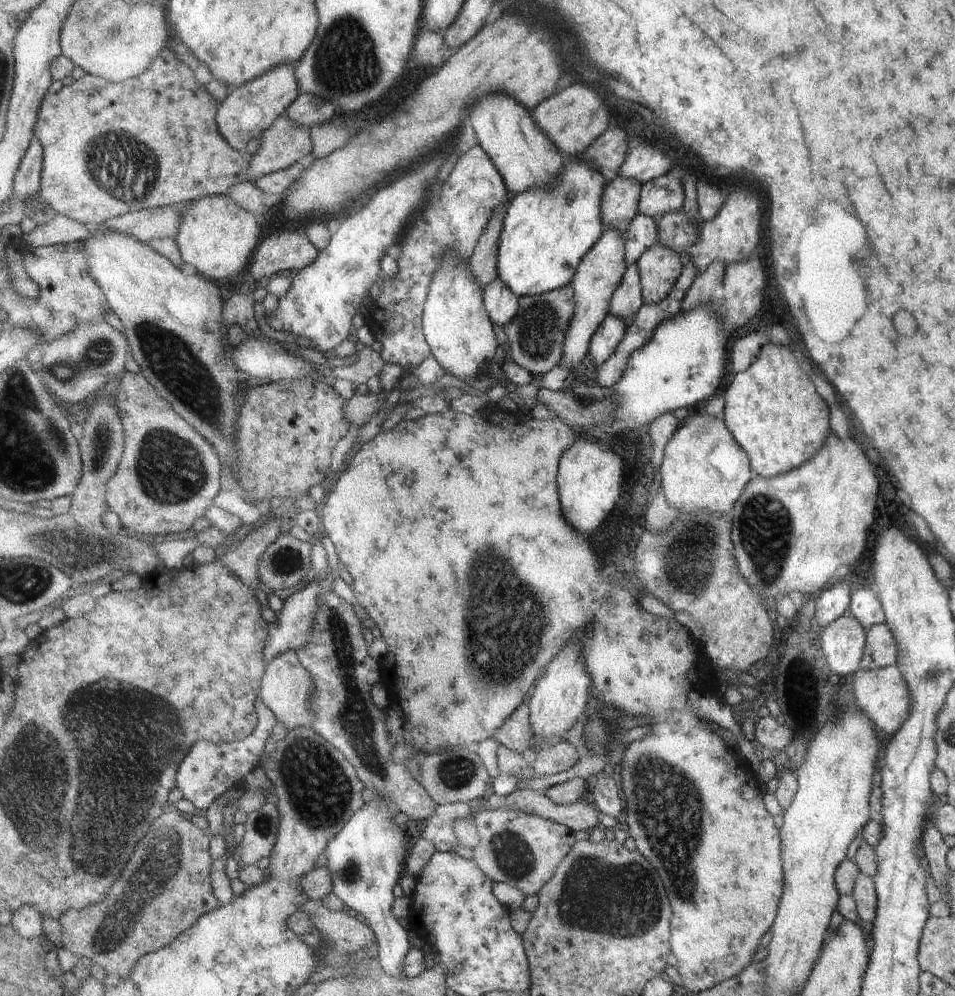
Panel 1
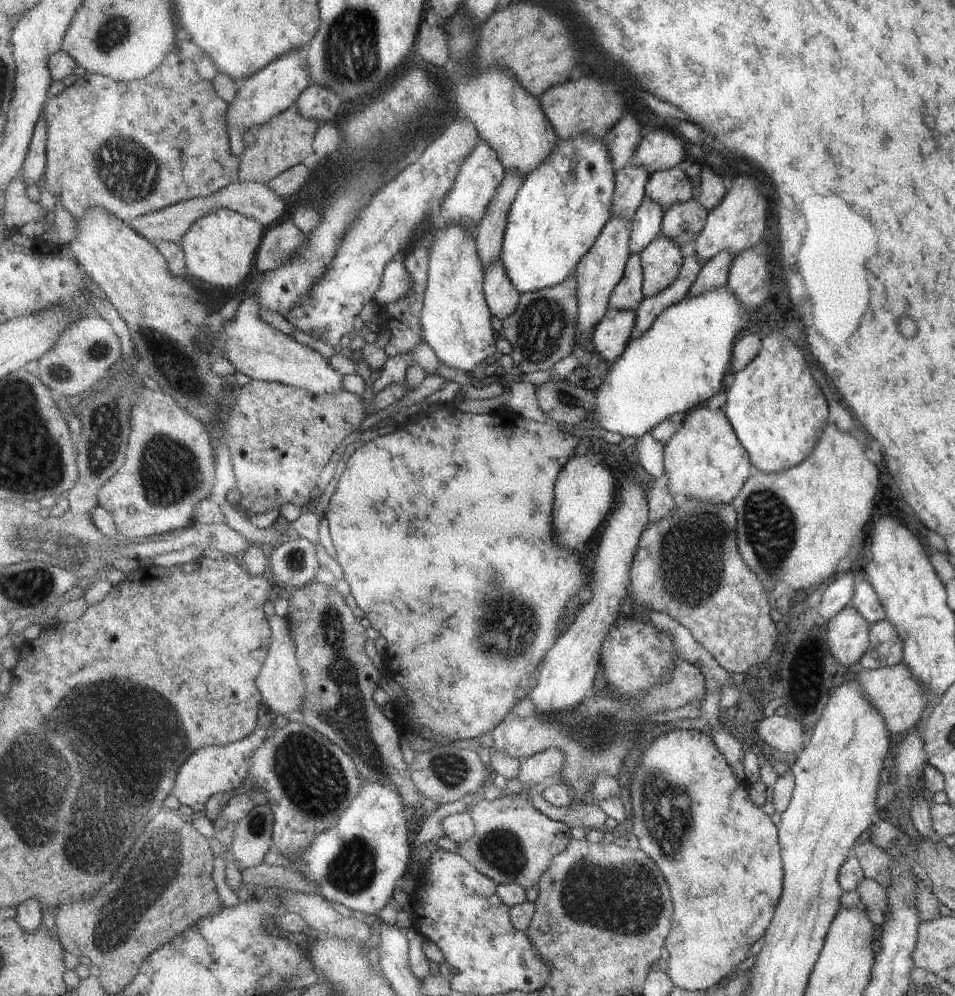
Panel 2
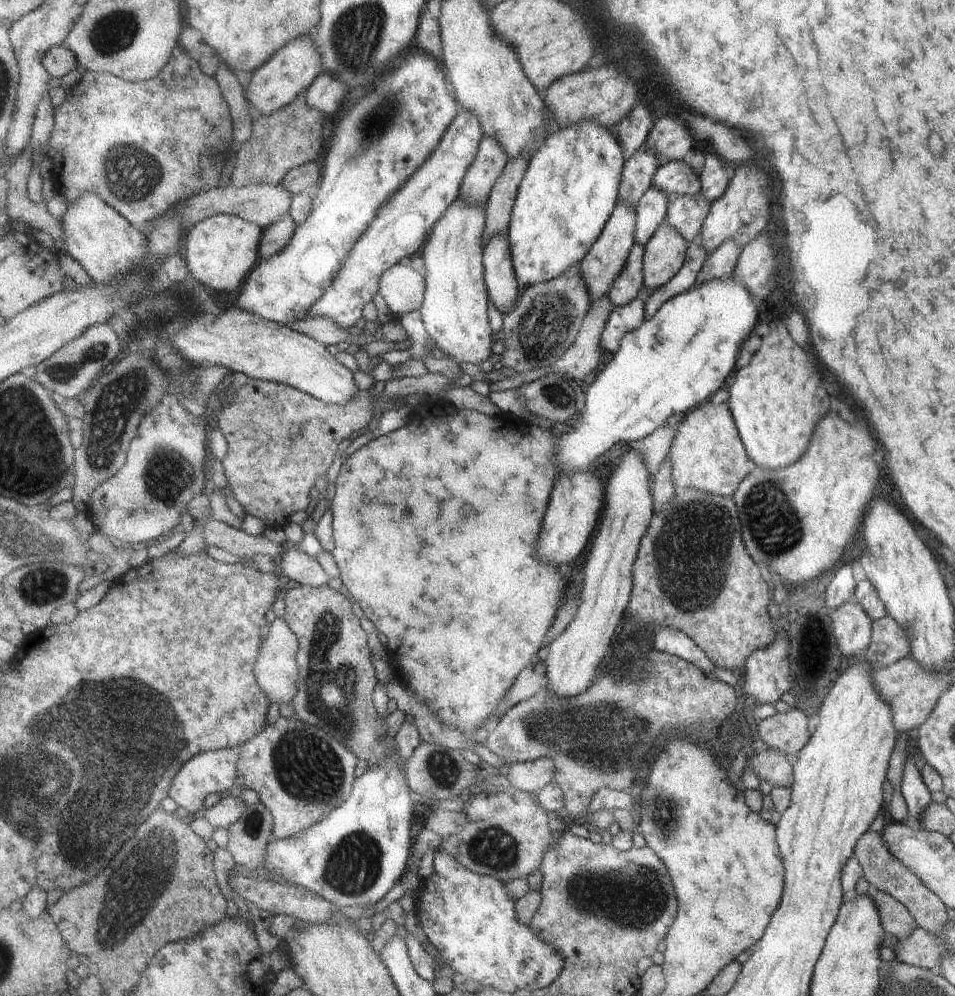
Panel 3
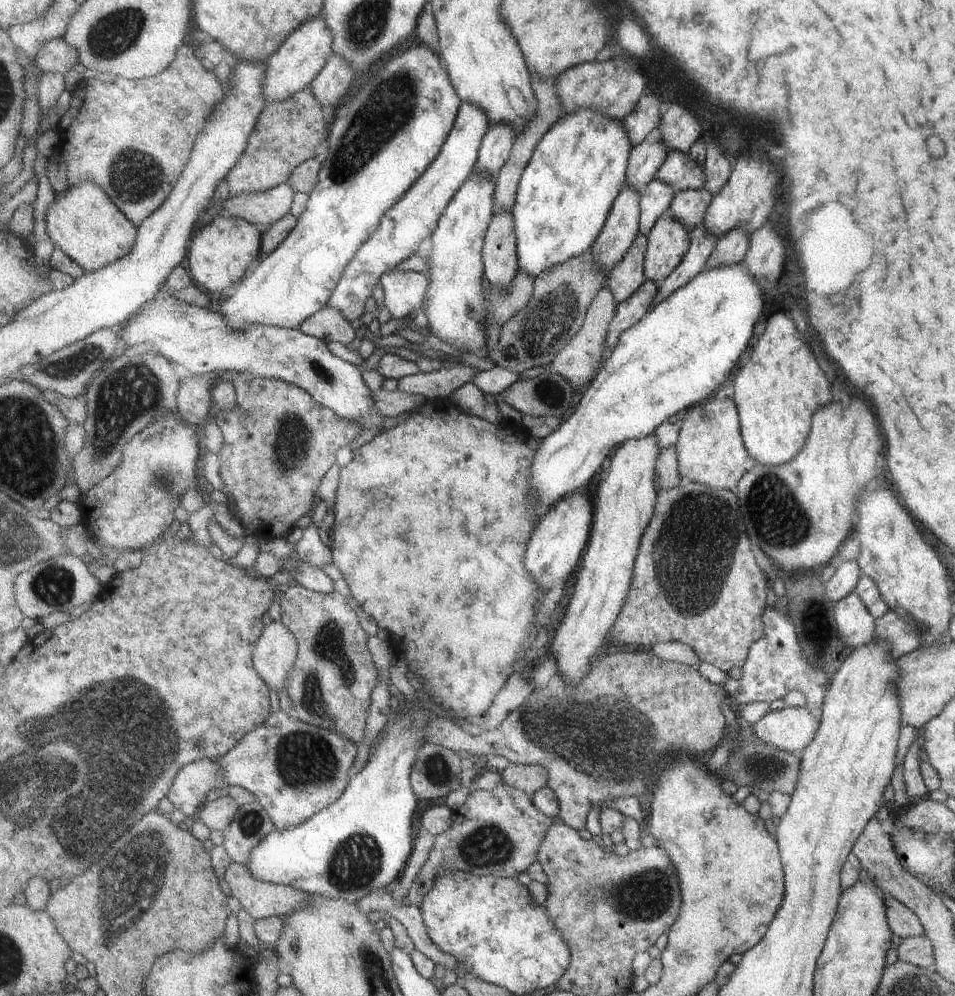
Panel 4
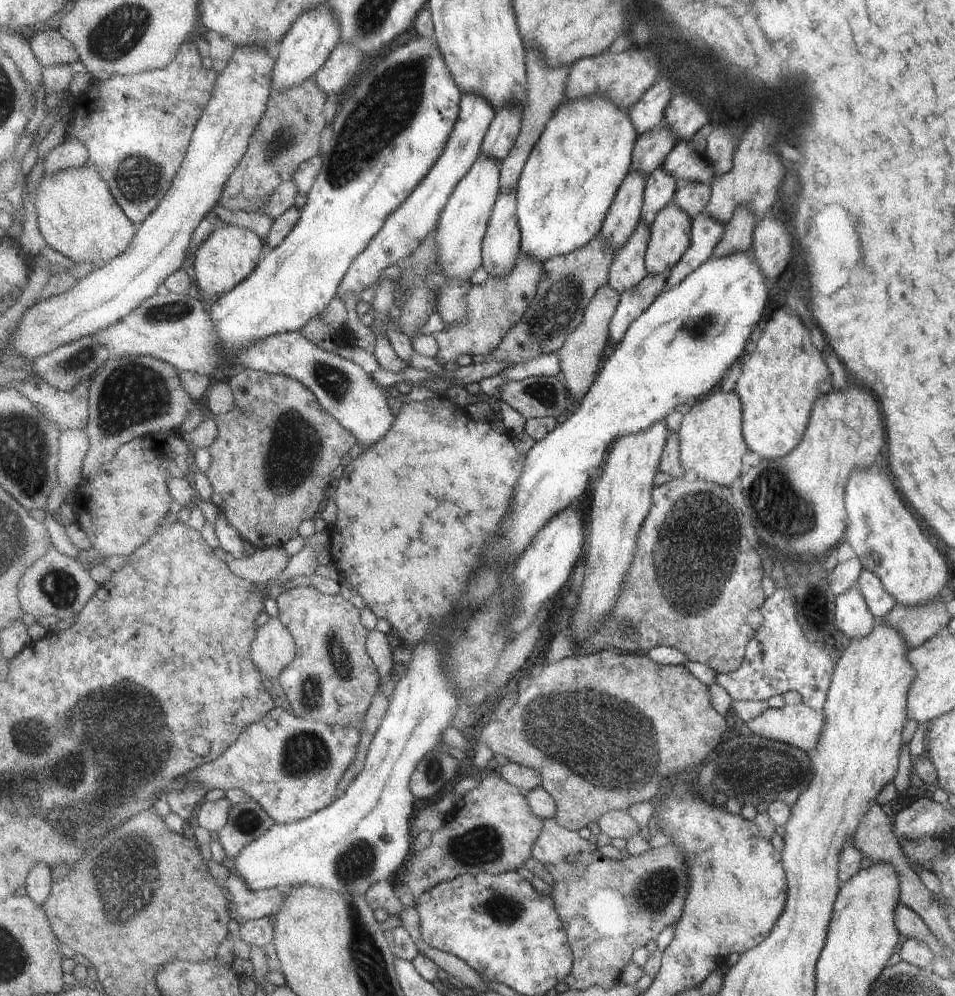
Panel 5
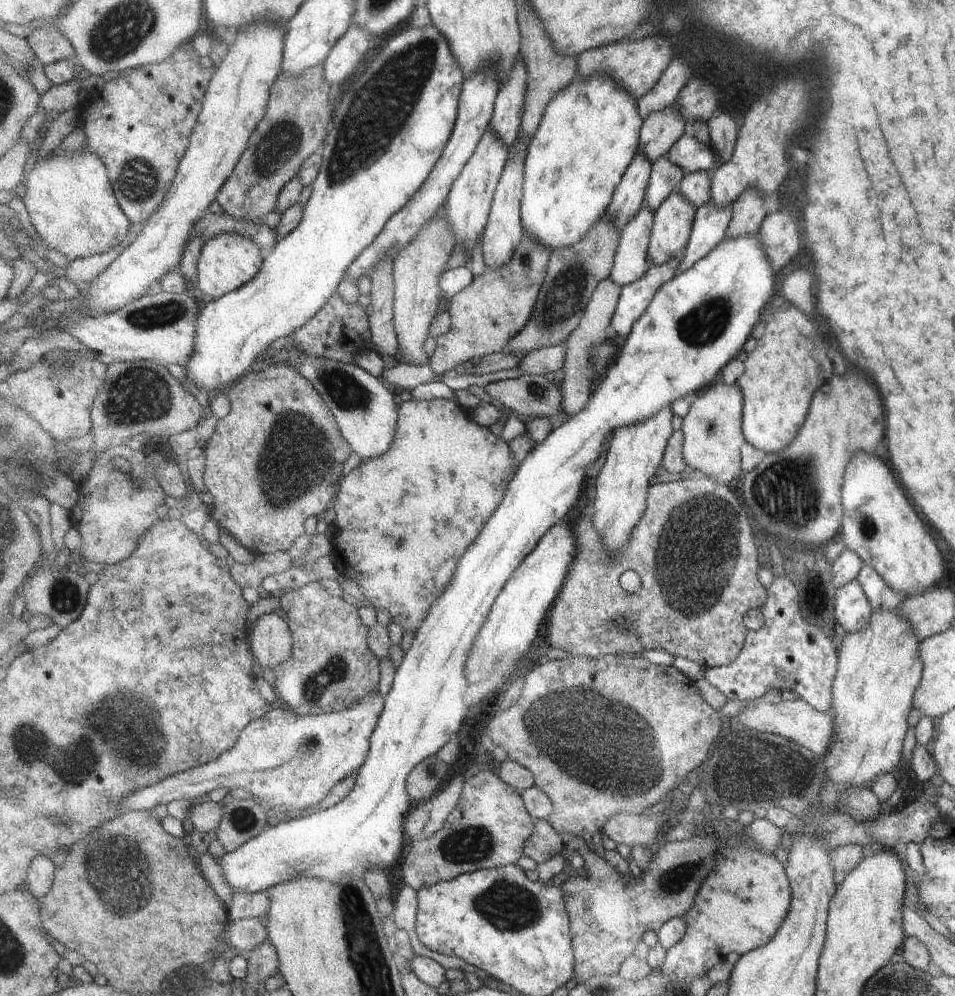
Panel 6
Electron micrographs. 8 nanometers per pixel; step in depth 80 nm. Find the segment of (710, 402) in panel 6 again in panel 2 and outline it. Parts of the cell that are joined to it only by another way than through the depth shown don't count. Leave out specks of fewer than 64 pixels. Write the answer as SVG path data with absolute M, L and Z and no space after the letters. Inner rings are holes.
M707 404L686 416L680 429L666 443L664 453L665 476L673 496L683 495L714 505L731 504L749 478L747 451L741 446L732 423L723 409L714 411Z

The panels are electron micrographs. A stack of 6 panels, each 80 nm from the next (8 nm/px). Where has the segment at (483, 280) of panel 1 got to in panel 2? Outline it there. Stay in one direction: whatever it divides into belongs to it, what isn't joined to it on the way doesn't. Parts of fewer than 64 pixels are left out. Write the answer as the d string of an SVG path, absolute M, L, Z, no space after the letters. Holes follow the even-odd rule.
M506 174L484 220L475 232L478 255L485 269L501 259L510 210L523 183L520 175Z

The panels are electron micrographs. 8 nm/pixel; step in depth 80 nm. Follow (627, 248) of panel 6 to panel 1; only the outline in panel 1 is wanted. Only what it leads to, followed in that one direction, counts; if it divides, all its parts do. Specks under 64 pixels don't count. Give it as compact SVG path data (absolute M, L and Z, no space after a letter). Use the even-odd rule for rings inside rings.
M637 264L627 266L621 284L613 295L610 313L626 322L633 323L636 314L644 305L640 270Z

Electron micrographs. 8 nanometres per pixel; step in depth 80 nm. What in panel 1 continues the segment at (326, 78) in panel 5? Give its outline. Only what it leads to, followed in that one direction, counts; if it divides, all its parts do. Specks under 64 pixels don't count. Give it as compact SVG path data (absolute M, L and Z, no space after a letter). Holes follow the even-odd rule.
M302 94L286 110L287 116L297 124L312 127L329 123L339 113L338 108L322 96Z

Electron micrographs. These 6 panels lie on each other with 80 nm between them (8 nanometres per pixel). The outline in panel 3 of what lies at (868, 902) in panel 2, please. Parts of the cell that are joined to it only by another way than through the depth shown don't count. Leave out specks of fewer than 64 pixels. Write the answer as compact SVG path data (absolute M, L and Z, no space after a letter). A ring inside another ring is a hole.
M868 885L865 894L871 899L879 915L881 928L897 939L904 939L917 927L915 920L907 909L886 892Z

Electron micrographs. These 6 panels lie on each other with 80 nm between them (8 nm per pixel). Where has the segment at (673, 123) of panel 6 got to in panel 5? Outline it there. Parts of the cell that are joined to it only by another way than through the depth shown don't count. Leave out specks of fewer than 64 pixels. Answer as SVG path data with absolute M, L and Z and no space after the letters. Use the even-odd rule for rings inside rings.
M666 122L655 134L645 133L638 138L632 154L631 173L642 173L647 179L653 171L661 169L669 153L675 148L677 138Z

